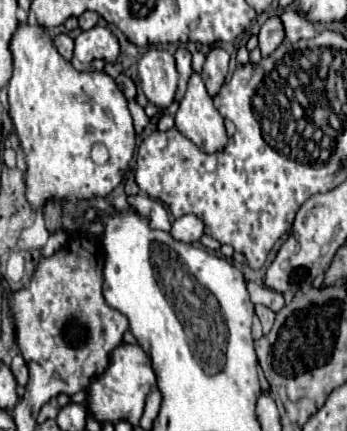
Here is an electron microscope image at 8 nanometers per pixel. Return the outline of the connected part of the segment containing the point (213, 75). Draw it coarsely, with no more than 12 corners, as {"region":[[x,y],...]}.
{"region":[[222,47],[206,55],[202,69],[206,89],[212,97],[226,79],[230,55]]}

